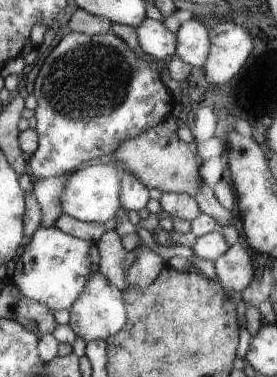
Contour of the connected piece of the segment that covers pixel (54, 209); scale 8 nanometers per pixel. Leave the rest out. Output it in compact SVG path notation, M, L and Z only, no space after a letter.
M71 174L53 176L34 183L35 197L41 205L42 217L40 227L51 227L62 215L60 201L65 189L66 179Z

